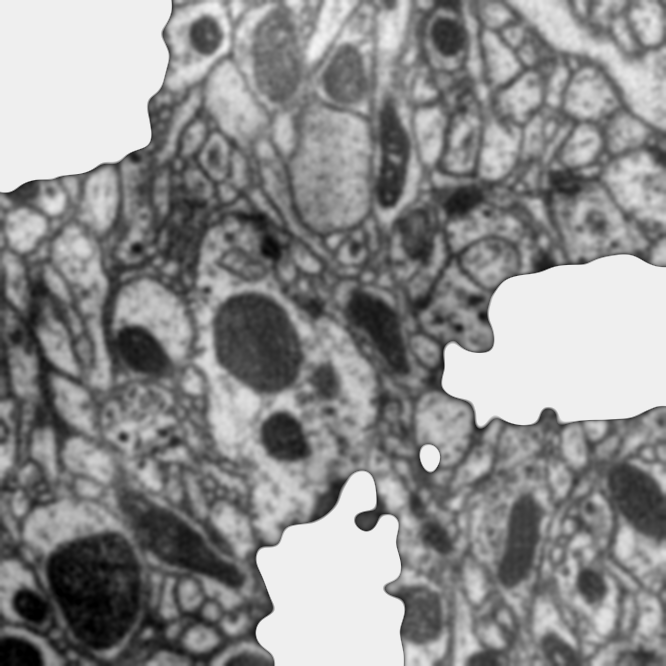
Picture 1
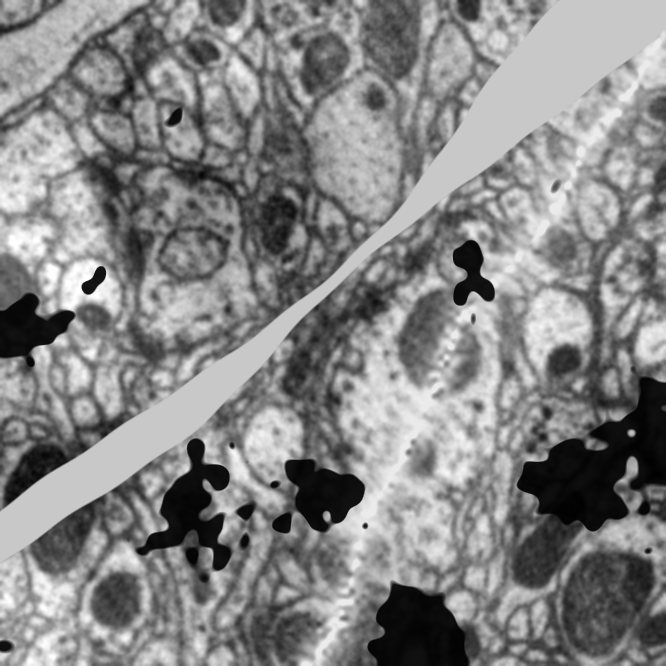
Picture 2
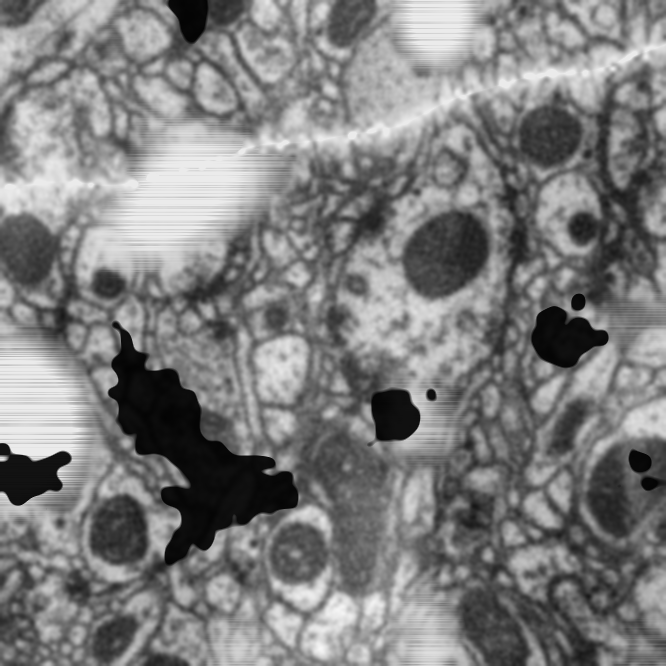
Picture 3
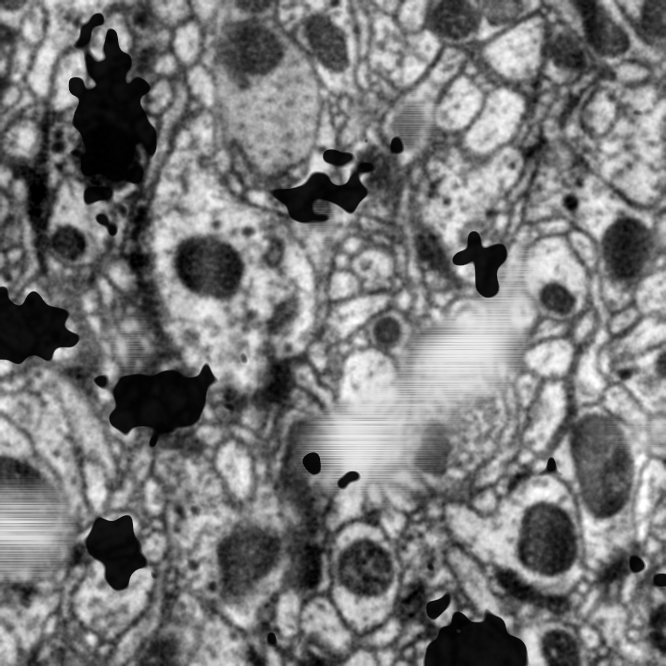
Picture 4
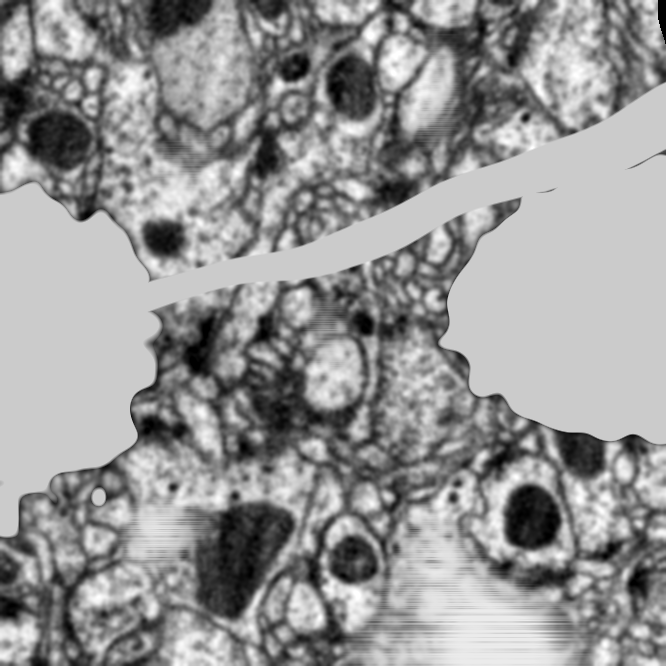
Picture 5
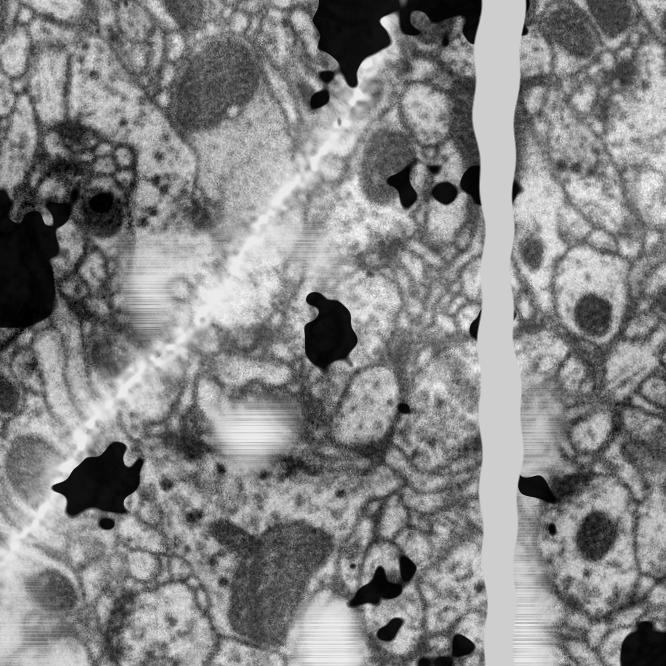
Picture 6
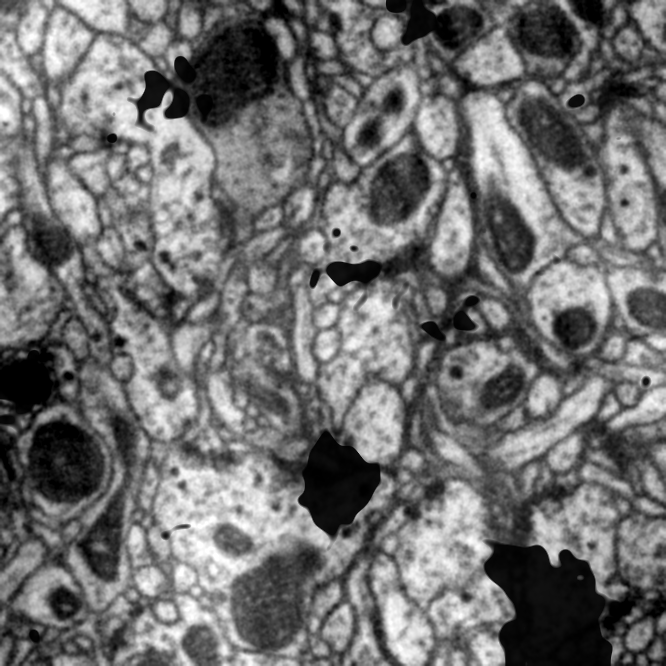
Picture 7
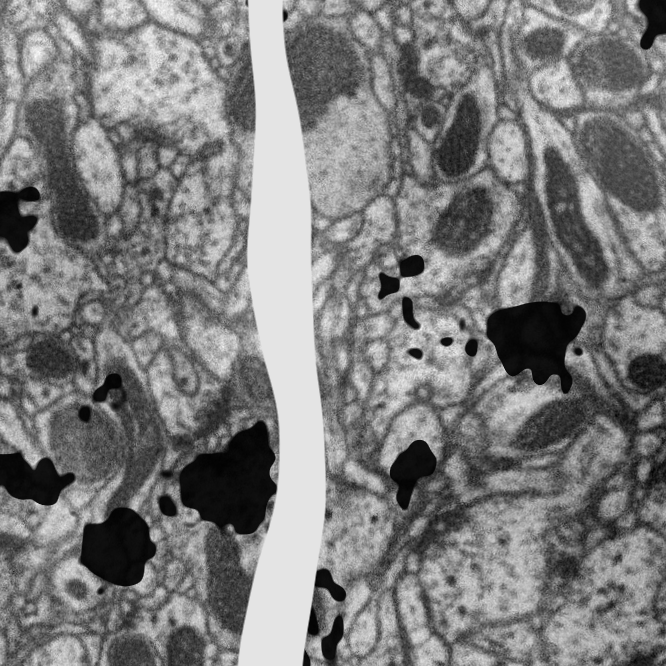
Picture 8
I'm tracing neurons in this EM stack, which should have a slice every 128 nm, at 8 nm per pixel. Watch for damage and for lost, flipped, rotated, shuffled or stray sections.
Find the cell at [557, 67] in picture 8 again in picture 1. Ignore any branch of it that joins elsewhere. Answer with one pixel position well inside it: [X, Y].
[591, 97]

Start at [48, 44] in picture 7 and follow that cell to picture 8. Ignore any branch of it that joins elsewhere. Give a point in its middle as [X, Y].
[120, 10]

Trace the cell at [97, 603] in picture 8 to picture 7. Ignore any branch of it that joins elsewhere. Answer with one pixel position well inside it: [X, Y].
[50, 596]

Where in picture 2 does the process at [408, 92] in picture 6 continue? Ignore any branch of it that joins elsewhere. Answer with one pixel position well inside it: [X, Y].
[181, 138]

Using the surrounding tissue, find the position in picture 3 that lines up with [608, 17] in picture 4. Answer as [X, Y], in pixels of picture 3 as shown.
[62, 10]

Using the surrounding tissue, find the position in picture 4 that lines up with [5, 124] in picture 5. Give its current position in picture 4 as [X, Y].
[59, 144]

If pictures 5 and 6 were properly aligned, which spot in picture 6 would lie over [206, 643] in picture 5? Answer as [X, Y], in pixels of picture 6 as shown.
[244, 662]

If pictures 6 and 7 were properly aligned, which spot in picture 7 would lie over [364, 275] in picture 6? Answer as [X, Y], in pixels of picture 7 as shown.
[376, 284]

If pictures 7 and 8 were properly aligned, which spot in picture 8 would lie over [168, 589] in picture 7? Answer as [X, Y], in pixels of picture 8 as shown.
[158, 580]

